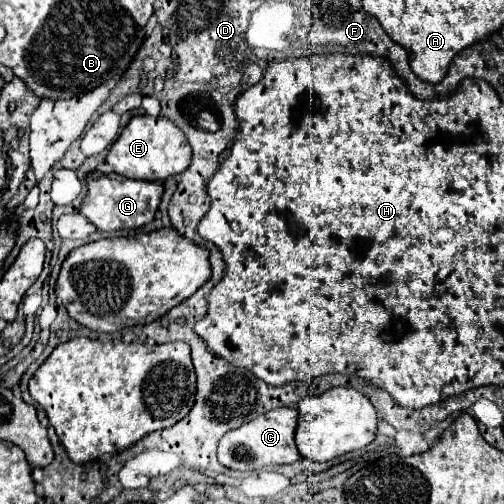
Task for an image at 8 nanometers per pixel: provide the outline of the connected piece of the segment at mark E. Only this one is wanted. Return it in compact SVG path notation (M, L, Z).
M135 116L129 120L129 124L123 128L119 138L113 142L113 146L107 152L107 164L125 178L137 178L137 180L151 180L151 182L163 182L169 176L177 176L185 172L191 164L191 146L183 132L169 122L167 118L153 118L153 116Z

